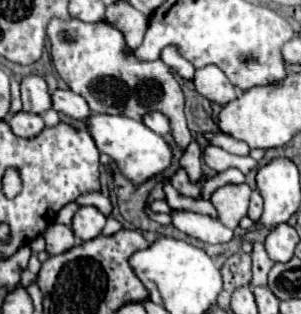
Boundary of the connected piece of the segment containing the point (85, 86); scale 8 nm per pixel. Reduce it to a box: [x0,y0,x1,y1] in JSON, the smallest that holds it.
[48,18,190,152]

